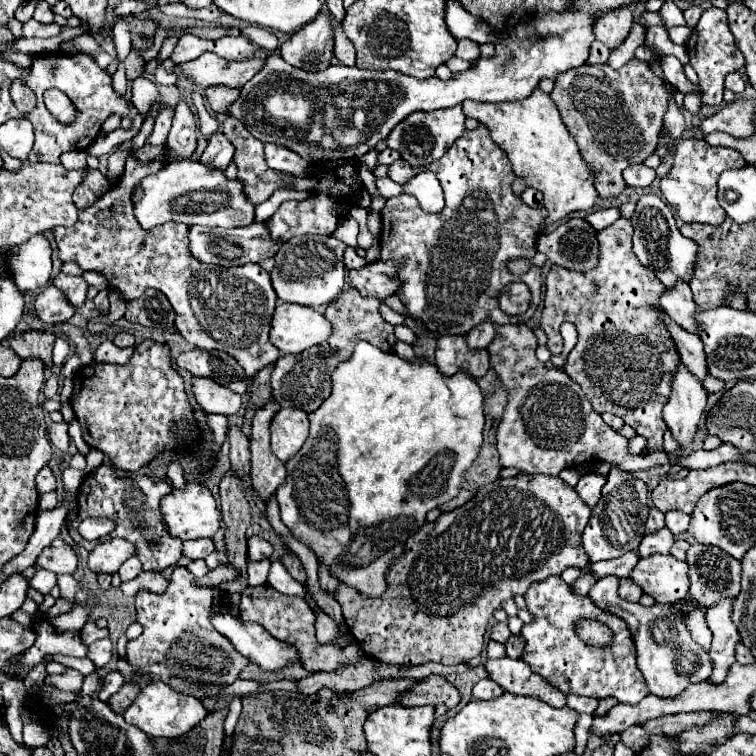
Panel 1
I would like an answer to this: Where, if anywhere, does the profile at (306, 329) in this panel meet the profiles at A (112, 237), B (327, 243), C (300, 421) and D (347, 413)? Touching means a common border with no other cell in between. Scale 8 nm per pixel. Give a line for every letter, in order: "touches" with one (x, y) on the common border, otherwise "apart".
A: touches (270, 330)
B: touches (296, 303)
C: apart
D: apart

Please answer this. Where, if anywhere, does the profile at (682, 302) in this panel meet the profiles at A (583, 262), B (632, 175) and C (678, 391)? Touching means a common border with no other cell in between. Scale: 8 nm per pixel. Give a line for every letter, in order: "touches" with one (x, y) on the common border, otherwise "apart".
A: apart
B: apart
C: apart

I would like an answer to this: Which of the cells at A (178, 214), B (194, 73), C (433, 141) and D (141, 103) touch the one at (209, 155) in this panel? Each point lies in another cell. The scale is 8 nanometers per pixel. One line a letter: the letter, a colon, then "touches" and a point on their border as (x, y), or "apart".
A: touches (211, 168)
B: apart
C: apart
D: apart

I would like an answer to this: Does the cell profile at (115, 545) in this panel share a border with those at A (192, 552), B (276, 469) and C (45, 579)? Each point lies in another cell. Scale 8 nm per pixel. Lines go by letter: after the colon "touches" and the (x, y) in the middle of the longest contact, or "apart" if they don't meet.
A: apart
B: apart
C: apart

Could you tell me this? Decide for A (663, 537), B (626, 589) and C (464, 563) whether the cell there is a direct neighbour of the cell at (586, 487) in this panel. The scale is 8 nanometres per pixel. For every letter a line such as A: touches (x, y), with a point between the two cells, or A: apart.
A: apart
B: apart
C: touches (582, 498)

